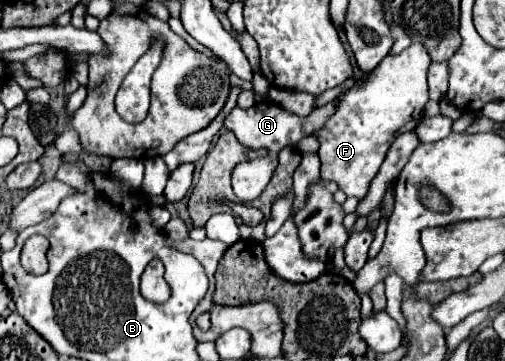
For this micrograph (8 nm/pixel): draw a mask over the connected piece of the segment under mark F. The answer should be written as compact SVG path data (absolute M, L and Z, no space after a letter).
M414 42L400 54L388 54L364 82L360 78L356 88L338 98L336 112L328 118L328 124L314 132L320 142L318 156L322 160L324 180L336 180L346 196L360 200L366 196L392 140L402 132L414 130L422 120L424 104L428 102L426 72L430 62L424 44Z

